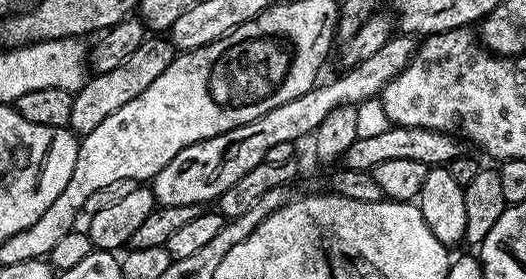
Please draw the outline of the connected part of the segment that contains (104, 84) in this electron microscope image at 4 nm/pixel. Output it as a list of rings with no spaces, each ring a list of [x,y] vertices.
[[[153,35],[141,44],[139,51],[131,54],[127,63],[114,67],[112,71],[93,73],[85,84],[73,93],[68,128],[77,135],[95,131],[95,127],[99,127],[99,123],[103,123],[107,115],[115,115],[115,111],[119,111],[119,107],[124,107],[126,103],[131,103],[135,95],[143,95],[143,91],[147,91],[147,87],[151,87],[151,83],[155,83],[155,79],[159,79],[159,75],[163,75],[167,67],[171,67],[174,56],[175,46],[172,40]]]

